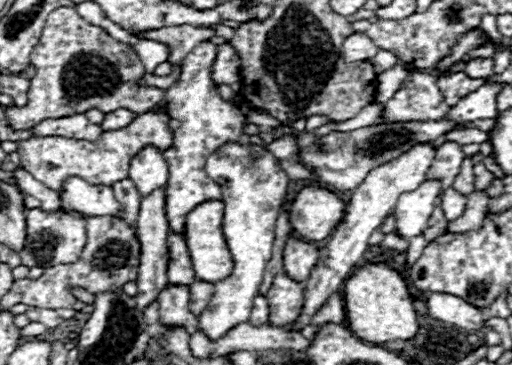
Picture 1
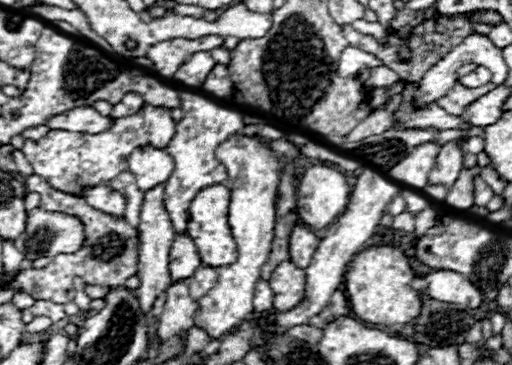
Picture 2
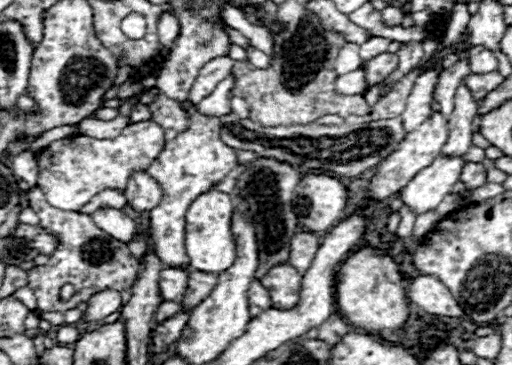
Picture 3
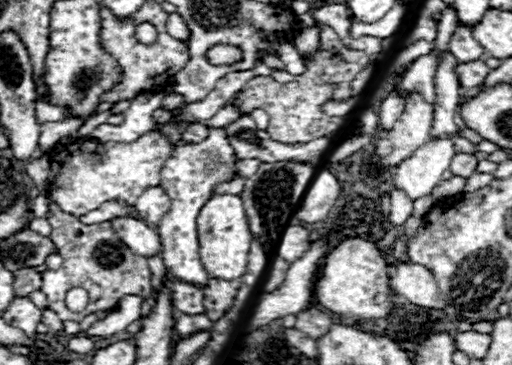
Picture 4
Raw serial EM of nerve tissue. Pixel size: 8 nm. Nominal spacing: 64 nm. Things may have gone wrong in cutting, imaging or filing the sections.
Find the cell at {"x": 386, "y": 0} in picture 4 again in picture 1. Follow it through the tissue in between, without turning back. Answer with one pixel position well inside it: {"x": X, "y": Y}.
{"x": 346, "y": 0}

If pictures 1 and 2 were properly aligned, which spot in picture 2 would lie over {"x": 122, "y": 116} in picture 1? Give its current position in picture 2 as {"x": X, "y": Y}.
{"x": 126, "y": 104}

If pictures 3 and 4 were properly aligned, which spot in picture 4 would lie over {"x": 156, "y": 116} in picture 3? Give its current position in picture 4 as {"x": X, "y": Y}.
{"x": 170, "y": 123}

